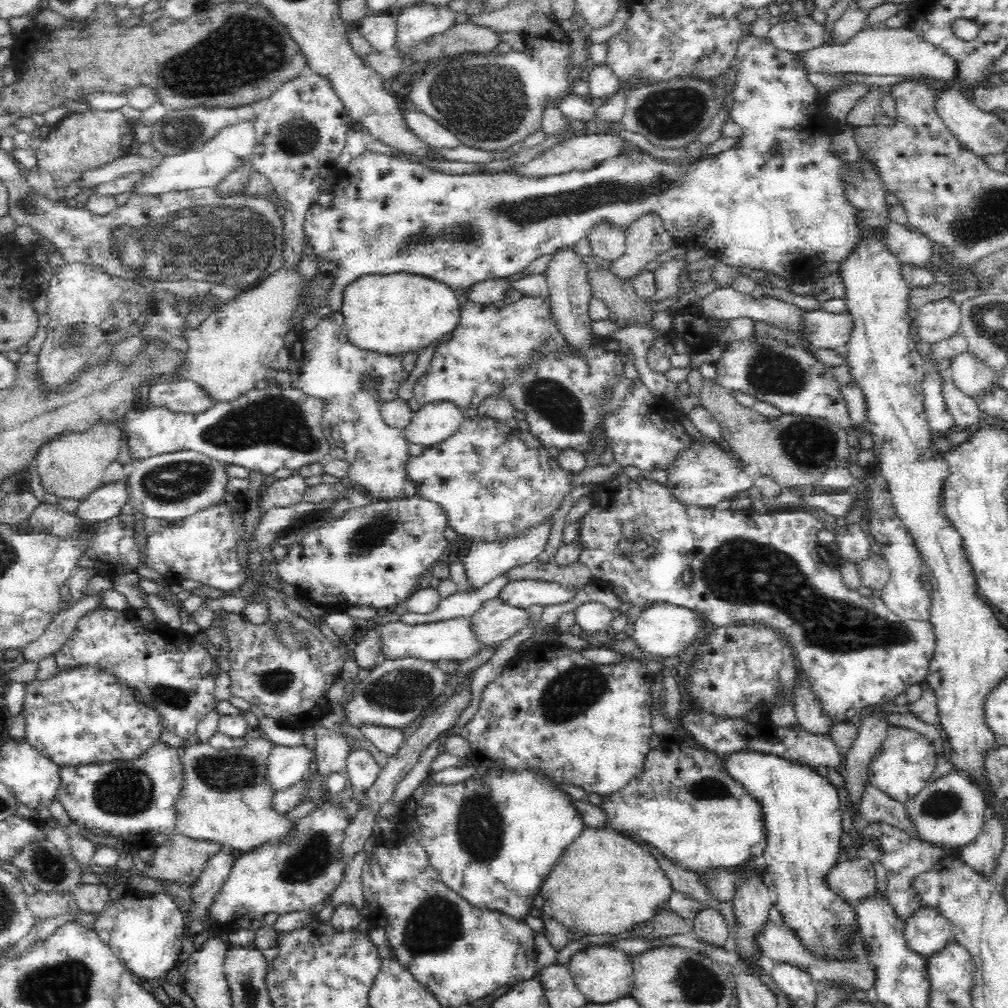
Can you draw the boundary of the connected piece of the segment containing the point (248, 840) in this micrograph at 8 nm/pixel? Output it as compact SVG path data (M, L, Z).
M254 733L248 744L229 751L216 751L208 743L196 740L181 749L185 778L175 805L176 833L220 844L236 855L252 852L264 844L284 844L296 832L298 821L286 812L276 811L276 791L268 769L272 748L265 735Z

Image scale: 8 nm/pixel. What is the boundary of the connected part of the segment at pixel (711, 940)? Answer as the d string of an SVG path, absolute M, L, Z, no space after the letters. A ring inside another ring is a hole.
M714 908L700 909L690 923L699 941L706 945L724 946L724 942L731 933L731 929L724 922L722 914L718 910L714 910Z

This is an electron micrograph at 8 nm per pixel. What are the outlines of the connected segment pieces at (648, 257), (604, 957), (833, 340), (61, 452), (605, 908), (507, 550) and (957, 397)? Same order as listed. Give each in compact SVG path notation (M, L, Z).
M646 211L636 217L627 227L626 252L607 269L618 278L631 280L645 270L648 263L660 254L676 246L667 233L662 217L654 211Z
M589 945L571 956L567 967L588 1003L608 1004L620 997L630 996L633 978L633 966L630 956L624 951L610 945Z
M823 309L802 310L800 328L797 329L796 344L792 349L800 349L808 354L816 350L841 350L852 332L852 317L847 312L834 313Z
M100 422L86 432L64 434L60 436L60 440L44 444L35 459L36 473L44 492L58 498L84 500L95 488L103 484L105 468L117 459L121 440L122 429Z
M585 827L574 840L574 844L566 848L562 858L556 862L552 874L540 887L539 894L544 902L544 908L540 911L554 918L558 924L566 926L570 934L584 937L586 934L626 934L636 924L648 922L660 910L665 909L674 890L659 860L648 848L642 847L633 839L624 838L608 828Z
M548 515L533 527L526 527L515 535L504 537L503 539L493 541L478 539L474 541L470 551L461 561L474 590L479 589L483 584L490 582L492 579L498 578L503 572L512 570L516 565L523 565L536 560L546 548L548 536L550 536L550 528L552 528L550 520L551 516Z
M944 375L944 393L947 410L952 415L956 426L968 428L983 419L984 416L974 405L972 398L958 390L949 375Z

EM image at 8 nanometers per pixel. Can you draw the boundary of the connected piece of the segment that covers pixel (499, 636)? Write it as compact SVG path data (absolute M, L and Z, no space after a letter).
M494 597L485 600L480 610L466 619L481 651L514 636L527 623L527 614L525 609L512 607L500 597Z

